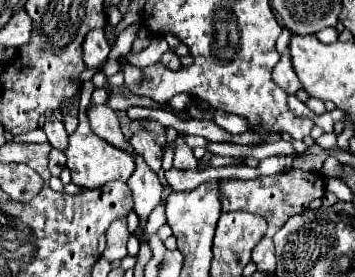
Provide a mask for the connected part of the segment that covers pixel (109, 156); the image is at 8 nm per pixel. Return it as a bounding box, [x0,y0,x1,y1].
[65,80,135,190]

